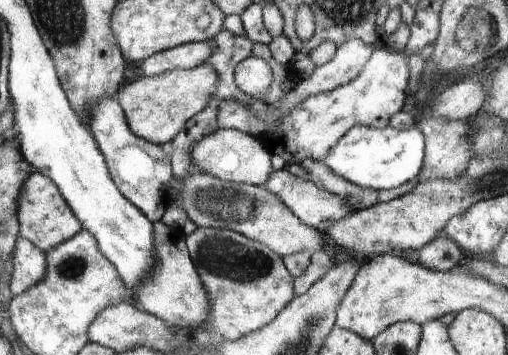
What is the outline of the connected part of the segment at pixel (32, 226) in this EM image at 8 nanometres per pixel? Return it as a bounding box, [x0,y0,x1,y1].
[18,172,84,252]

